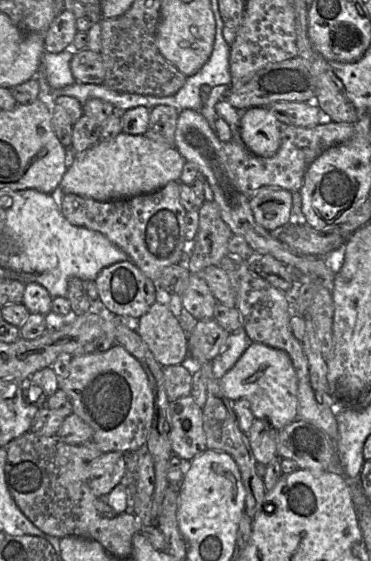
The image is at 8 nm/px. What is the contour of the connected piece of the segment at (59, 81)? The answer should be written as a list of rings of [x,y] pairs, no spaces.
[[[69,48],[60,53],[44,53],[40,71],[52,90],[61,89],[77,82],[70,68],[74,52],[76,51]]]

